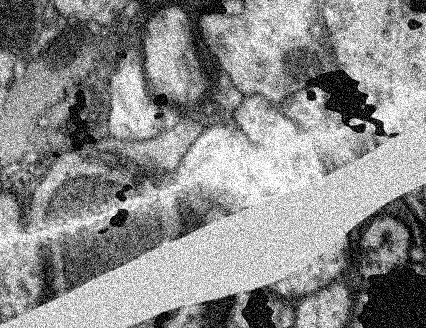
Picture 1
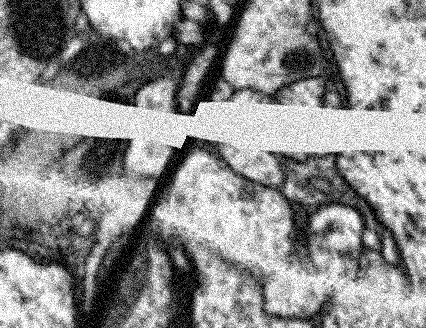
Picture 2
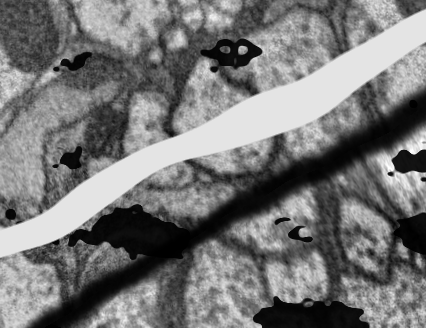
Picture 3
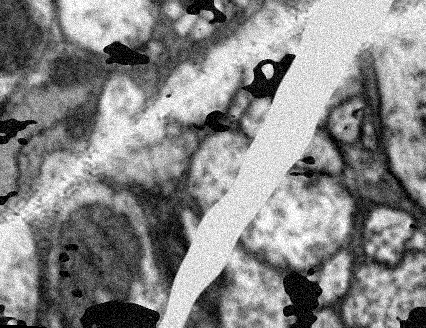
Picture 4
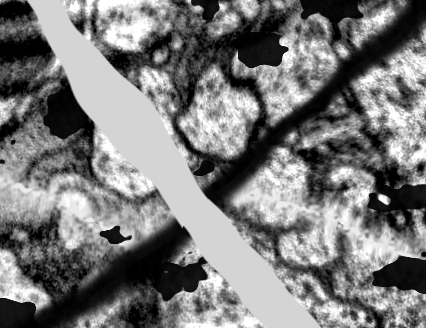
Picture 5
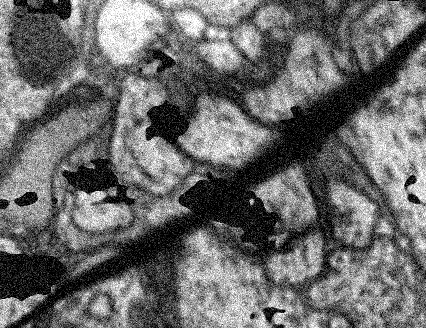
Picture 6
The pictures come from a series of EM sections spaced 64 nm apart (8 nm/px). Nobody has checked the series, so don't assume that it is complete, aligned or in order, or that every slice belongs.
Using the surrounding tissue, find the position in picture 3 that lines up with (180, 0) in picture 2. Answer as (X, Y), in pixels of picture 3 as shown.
(171, 5)

